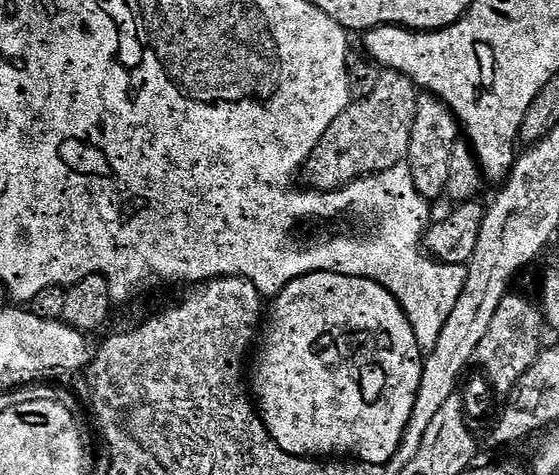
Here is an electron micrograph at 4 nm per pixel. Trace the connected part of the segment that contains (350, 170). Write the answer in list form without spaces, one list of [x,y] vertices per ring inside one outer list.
[[[380,72],[373,95],[352,100],[325,131],[325,135],[303,164],[301,177],[310,188],[332,193],[365,177],[374,177],[404,164],[409,155],[409,139],[413,139],[413,119],[417,119],[420,90],[405,75]]]

